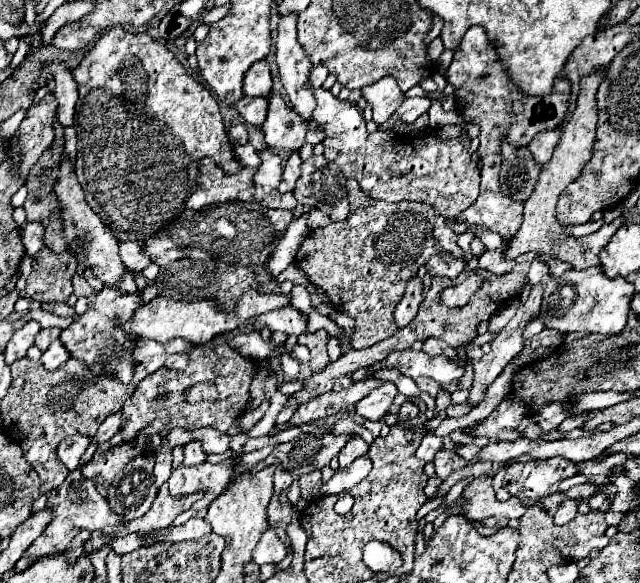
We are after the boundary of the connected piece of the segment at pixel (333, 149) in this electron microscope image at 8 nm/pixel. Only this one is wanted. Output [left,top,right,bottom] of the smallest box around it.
[307,83,479,219]

